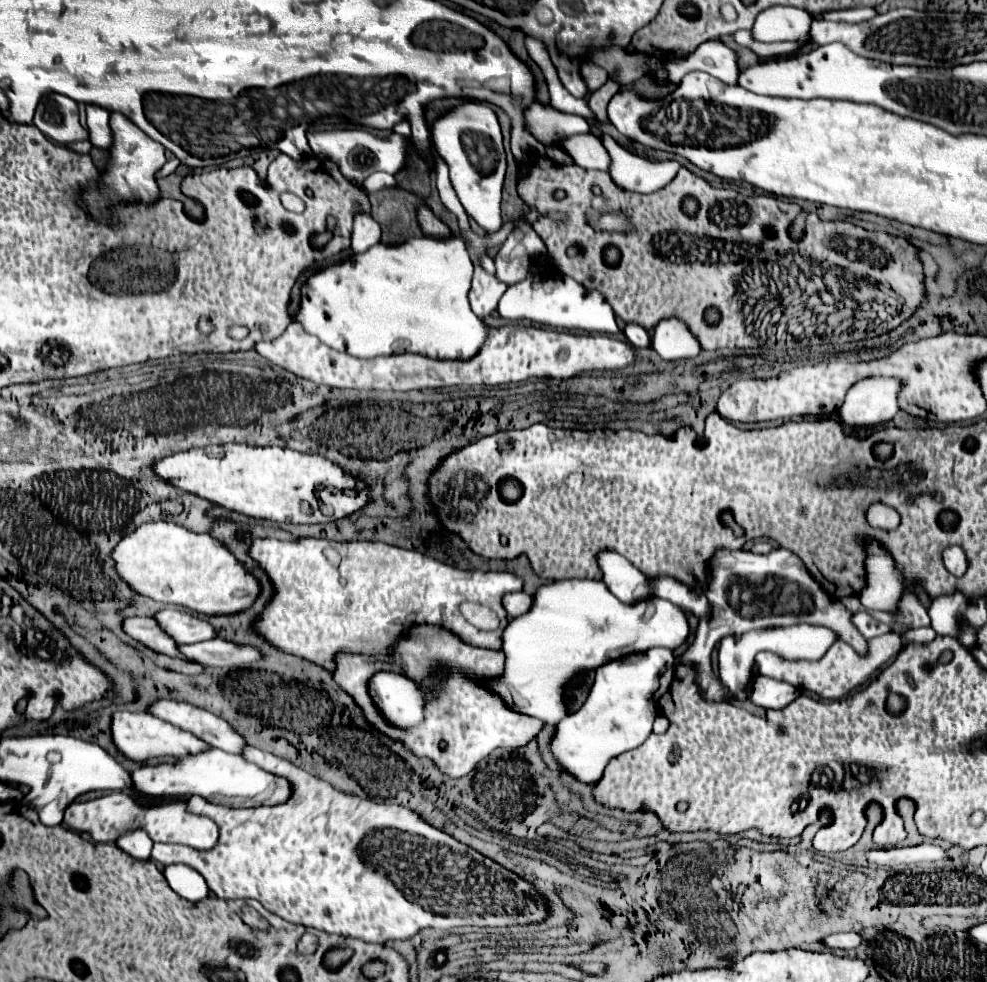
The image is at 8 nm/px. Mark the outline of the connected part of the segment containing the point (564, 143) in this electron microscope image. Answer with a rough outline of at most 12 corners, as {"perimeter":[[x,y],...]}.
{"perimeter":[[592,132],[561,140],[585,170],[607,170],[609,158]]}

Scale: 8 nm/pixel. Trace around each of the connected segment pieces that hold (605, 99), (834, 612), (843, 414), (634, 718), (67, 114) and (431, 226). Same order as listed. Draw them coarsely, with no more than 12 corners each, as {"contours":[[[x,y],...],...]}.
{"contours":[[[609,78],[589,96],[587,104],[599,124],[607,124],[607,104],[619,92]],[[719,548],[709,616],[681,654],[707,702],[709,666],[727,634],[815,624],[865,655],[851,612],[785,548]],[[867,378],[847,392],[837,420],[879,426],[899,412],[899,382]],[[651,648],[599,668],[551,752],[579,782],[641,746],[673,666]],[[41,98],[35,126],[59,144],[89,138],[77,102]],[[425,204],[417,208],[421,232],[431,238],[449,238],[449,226],[433,216]]]}

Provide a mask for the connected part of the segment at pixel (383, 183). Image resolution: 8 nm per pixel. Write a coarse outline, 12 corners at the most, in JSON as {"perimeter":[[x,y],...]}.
{"perimeter":[[371,174],[361,188],[375,192],[395,188],[391,174]]}

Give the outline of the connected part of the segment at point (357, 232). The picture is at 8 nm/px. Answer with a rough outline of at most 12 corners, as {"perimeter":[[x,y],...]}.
{"perimeter":[[357,214],[353,224],[355,254],[367,252],[381,240],[379,224]]}

